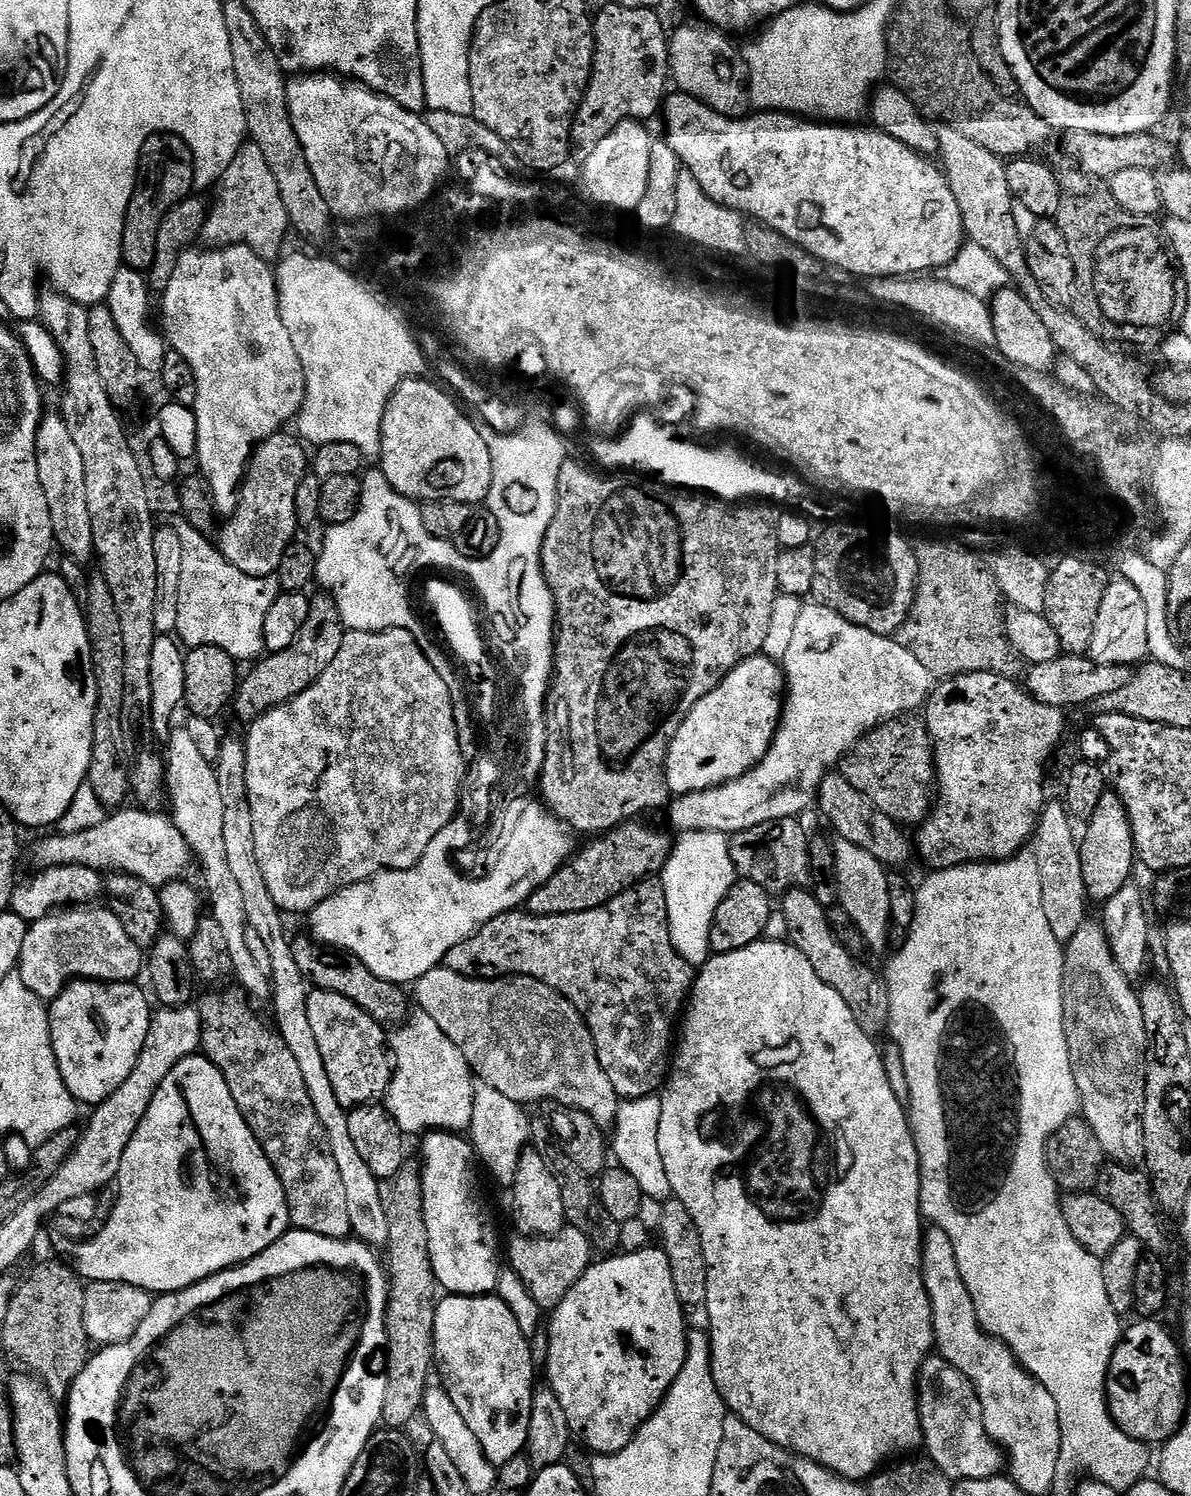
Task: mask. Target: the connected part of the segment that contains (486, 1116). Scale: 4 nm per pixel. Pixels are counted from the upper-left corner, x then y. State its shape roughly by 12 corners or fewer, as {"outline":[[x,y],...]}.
{"outline":[[489,1084],[474,1098],[470,1143],[500,1184],[515,1185],[525,1109]]}

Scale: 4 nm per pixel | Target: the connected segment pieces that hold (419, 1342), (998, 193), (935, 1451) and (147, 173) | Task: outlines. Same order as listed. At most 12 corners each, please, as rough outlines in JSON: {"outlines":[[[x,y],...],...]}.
{"outlines":[[[405,1164],[390,1196],[382,1424],[421,1415],[442,1289],[424,1182]],[[949,126],[942,168],[969,241],[1012,278],[1030,256],[1008,164]],[[936,1354],[918,1382],[927,1459],[949,1480],[1006,1456],[962,1370]],[[185,141],[144,144],[123,263],[147,273],[168,212],[193,195]]]}

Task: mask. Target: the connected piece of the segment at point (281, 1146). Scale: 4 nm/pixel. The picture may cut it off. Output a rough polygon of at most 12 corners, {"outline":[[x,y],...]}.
{"outline":[[239,987],[198,1004],[290,1220],[353,1235],[298,1058]]}

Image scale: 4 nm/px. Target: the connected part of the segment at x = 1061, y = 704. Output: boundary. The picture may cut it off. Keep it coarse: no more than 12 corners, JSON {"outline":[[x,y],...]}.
{"outline":[[1061,655],[1031,665],[1027,692],[1046,706],[1091,706],[1131,683],[1127,664]]}

